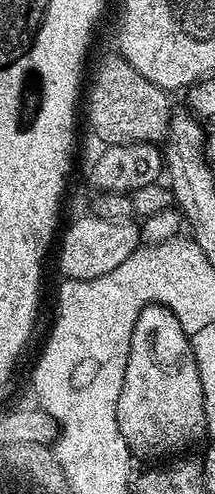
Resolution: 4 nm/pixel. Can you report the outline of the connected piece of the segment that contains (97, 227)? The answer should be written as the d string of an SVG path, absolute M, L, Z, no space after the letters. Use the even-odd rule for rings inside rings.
M86 215L74 221L62 237L62 246L58 249L58 265L62 268L62 277L71 281L87 281L100 275L108 275L128 259L140 247L140 229L133 220L113 221L93 215Z

